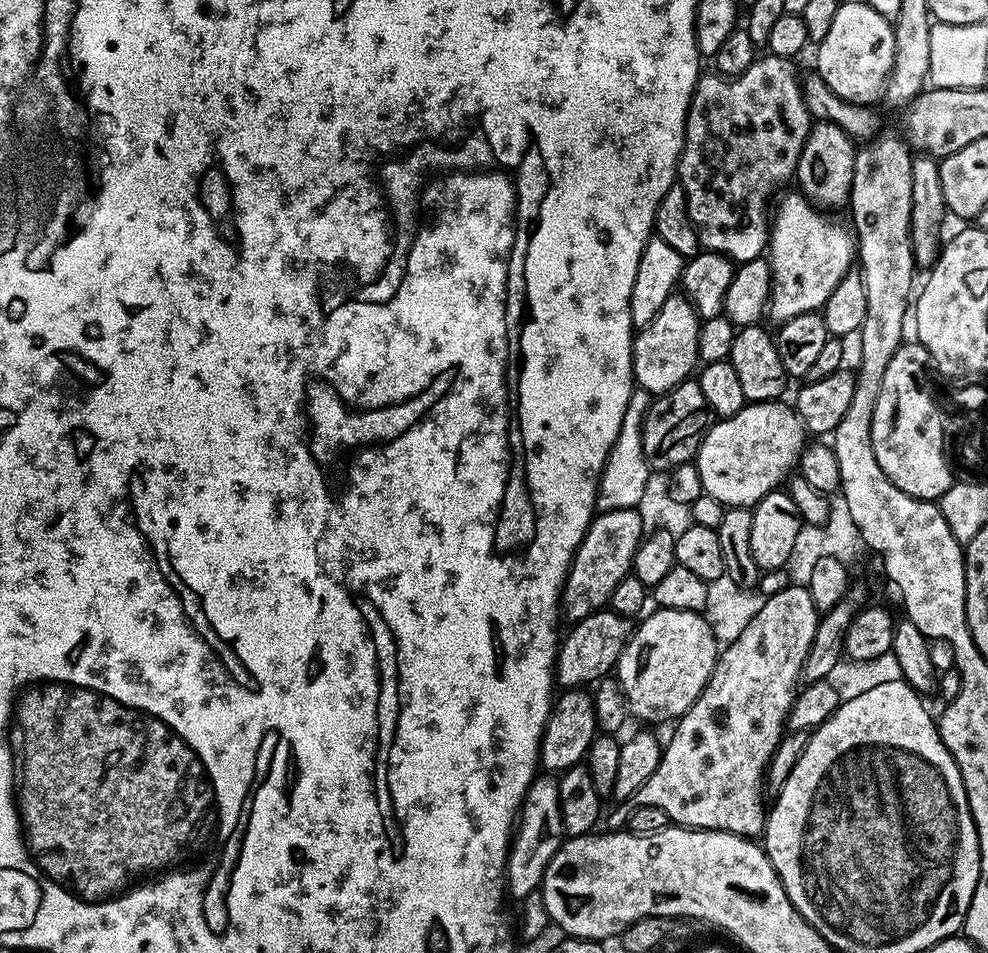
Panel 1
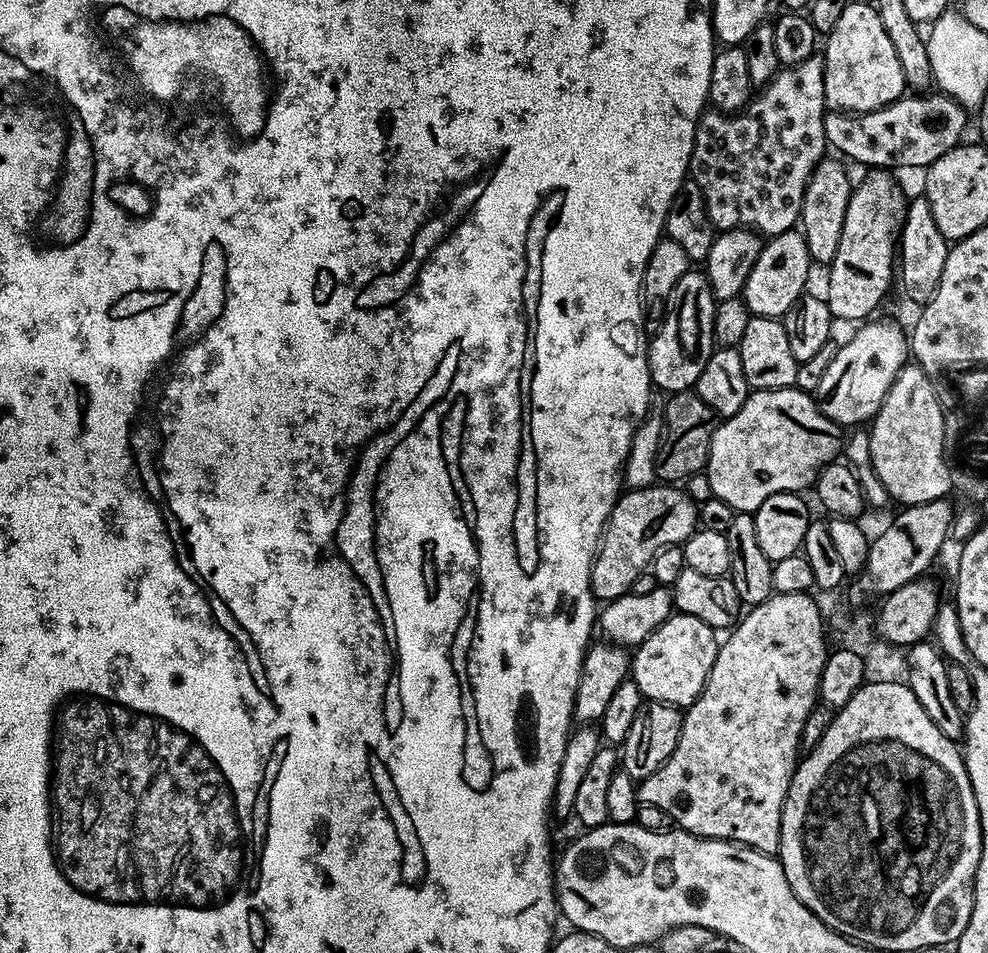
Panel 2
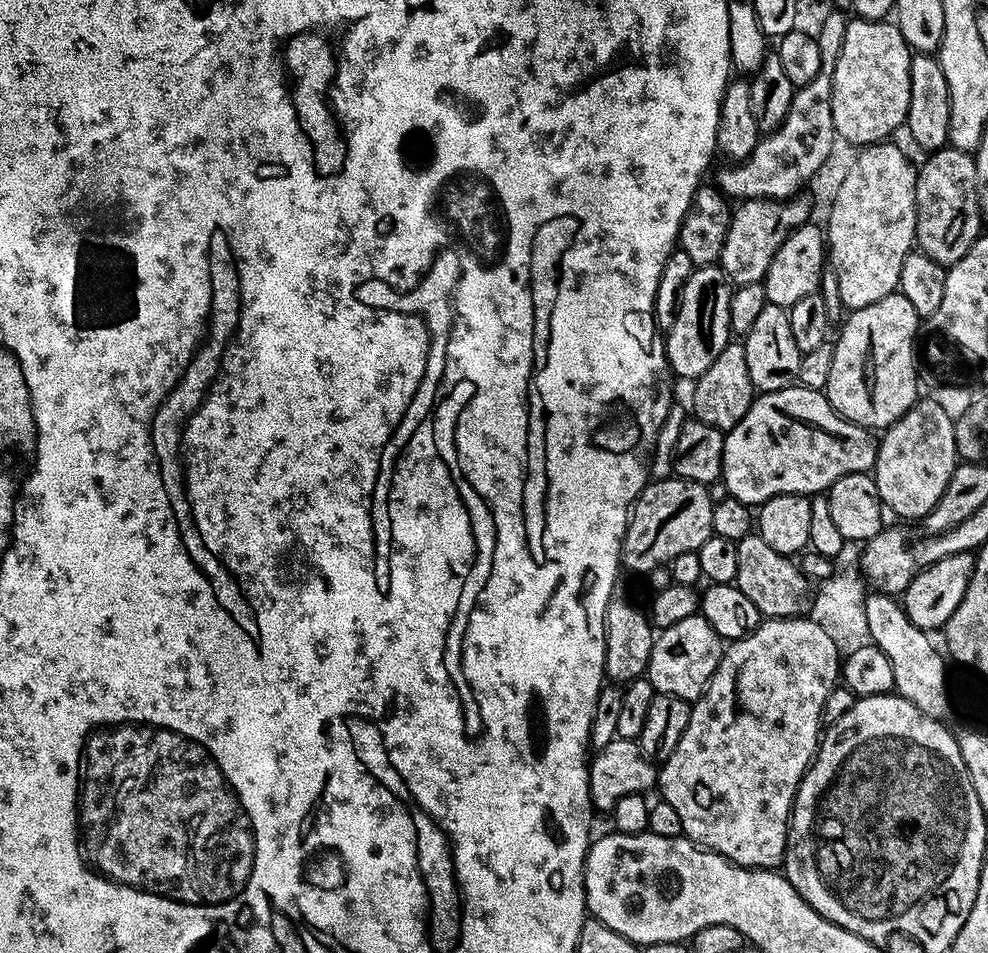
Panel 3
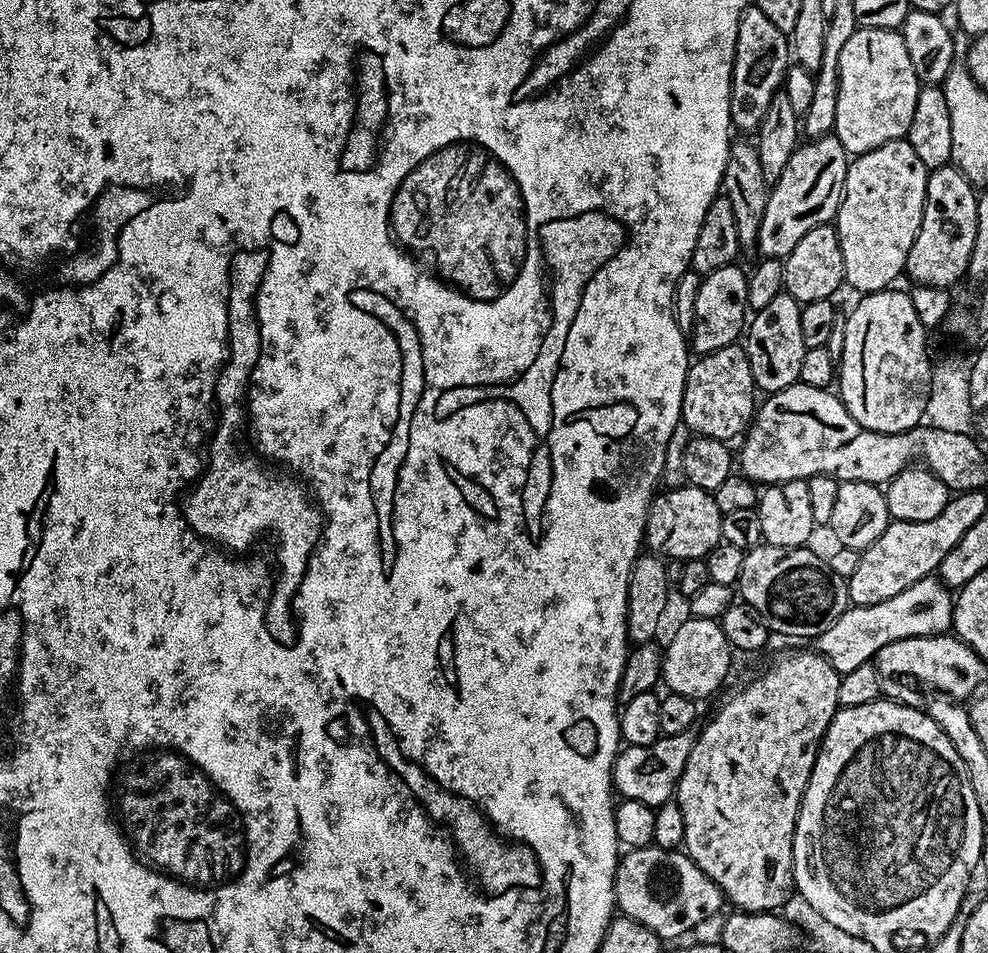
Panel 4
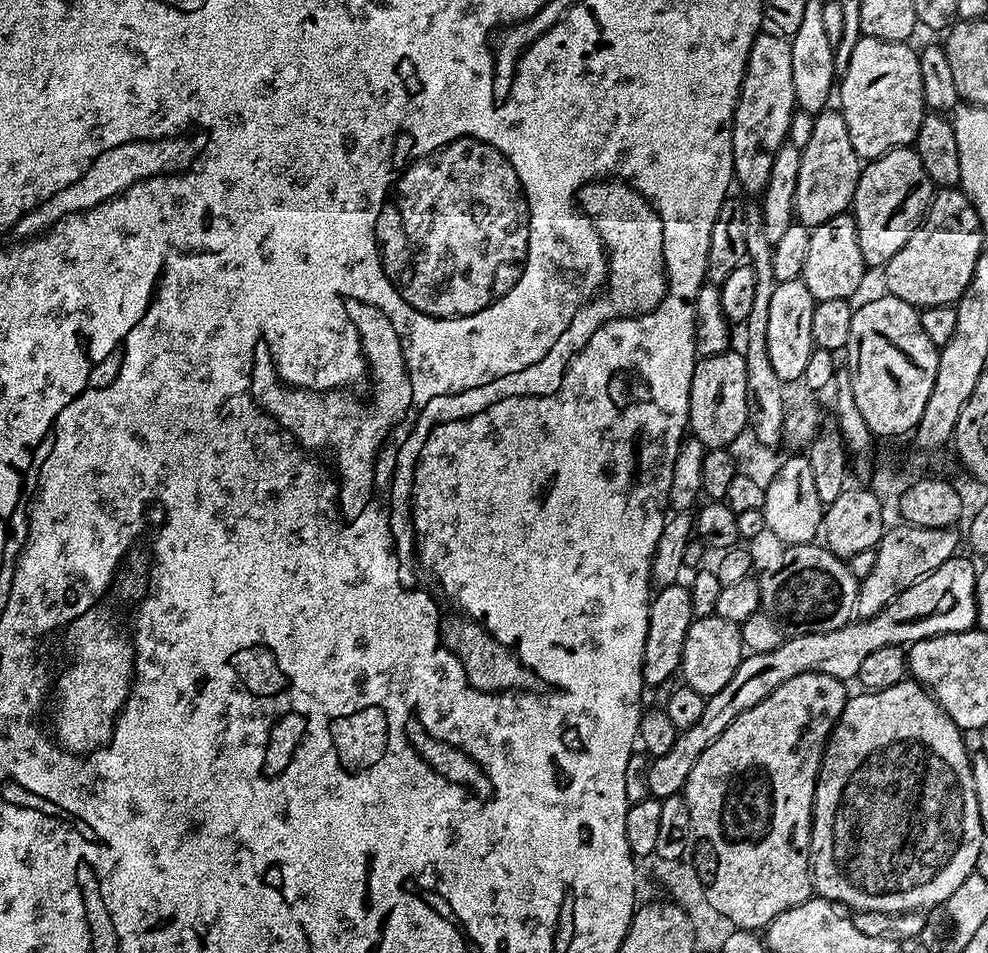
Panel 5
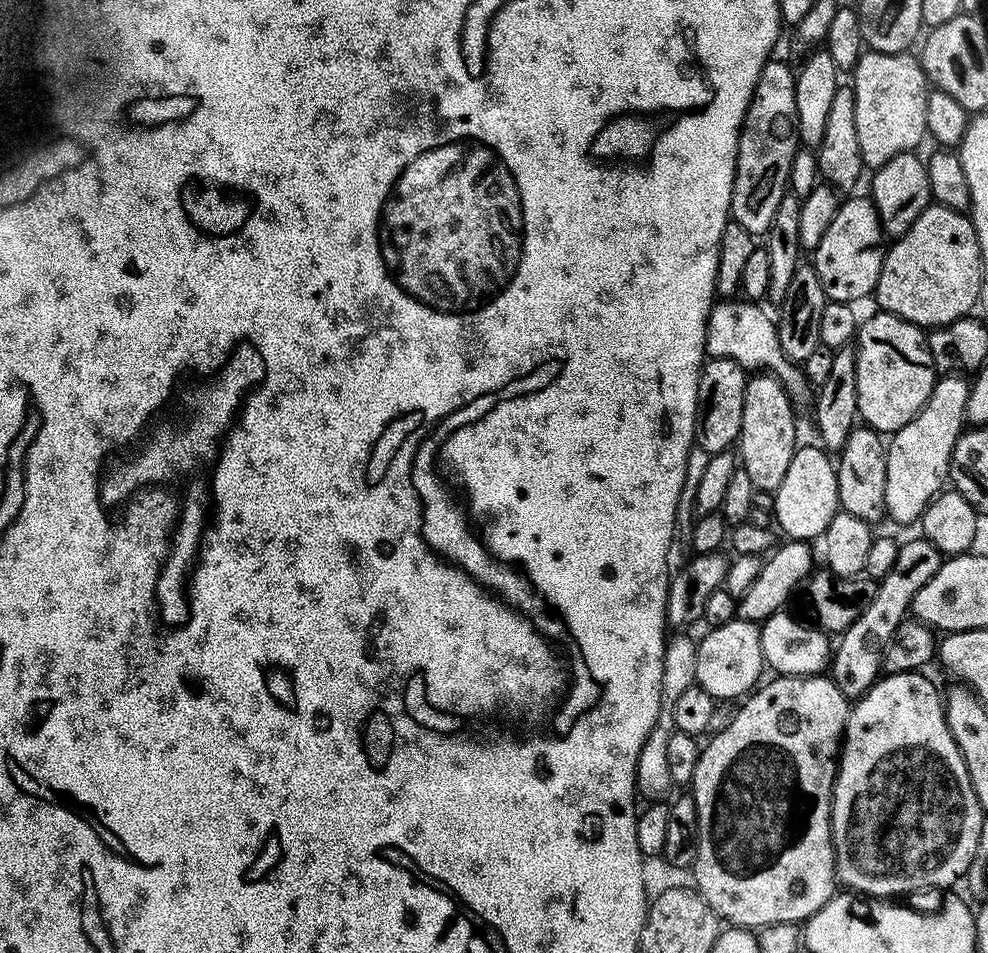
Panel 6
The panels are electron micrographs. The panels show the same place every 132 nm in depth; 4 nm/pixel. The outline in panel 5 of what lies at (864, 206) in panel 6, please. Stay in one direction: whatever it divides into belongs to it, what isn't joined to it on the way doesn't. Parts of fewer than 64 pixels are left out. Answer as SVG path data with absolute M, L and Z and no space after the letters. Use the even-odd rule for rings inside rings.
M835 216L812 229L810 251L806 253L802 278L817 302L826 299L851 301L852 295L859 290L860 283L864 280L864 272L866 273L866 265L862 246L858 242L858 226L853 216Z

